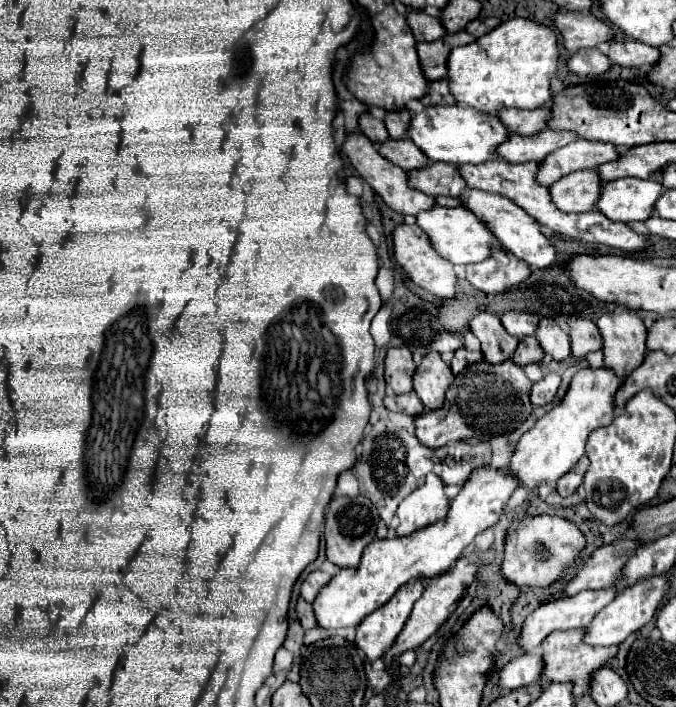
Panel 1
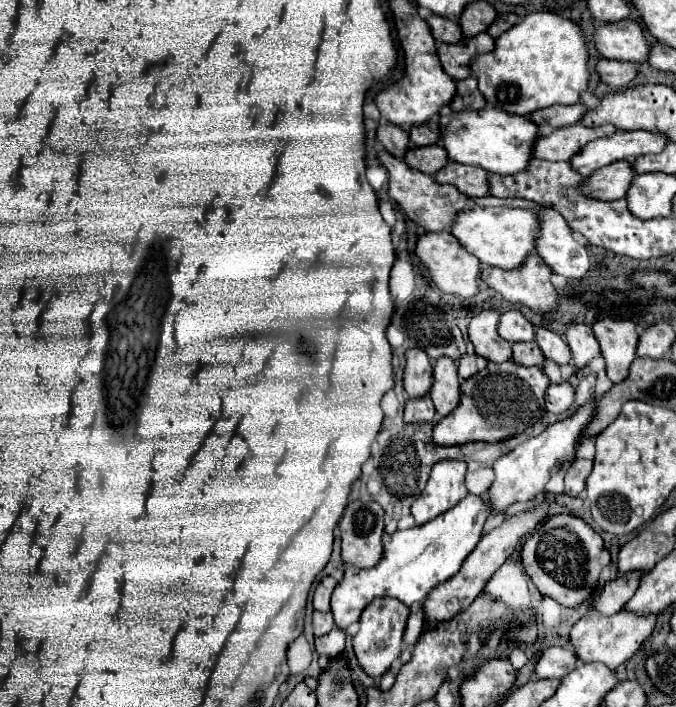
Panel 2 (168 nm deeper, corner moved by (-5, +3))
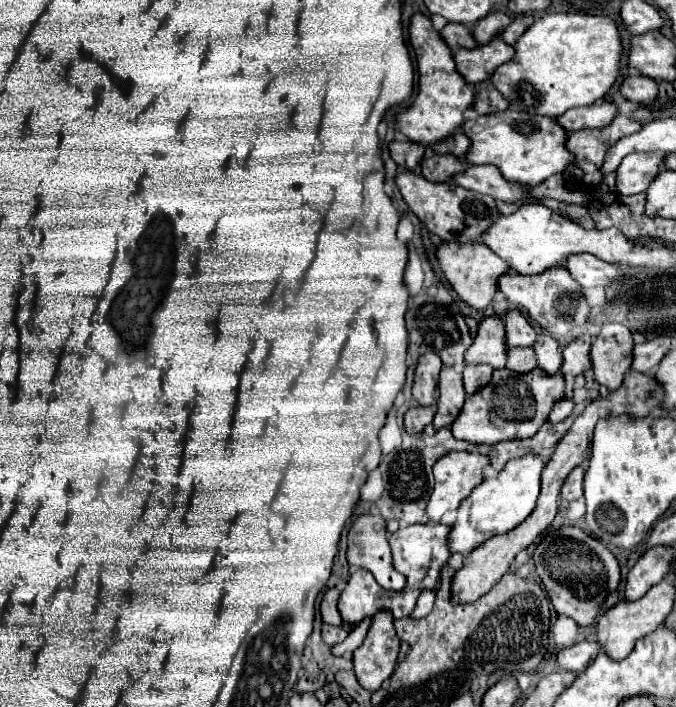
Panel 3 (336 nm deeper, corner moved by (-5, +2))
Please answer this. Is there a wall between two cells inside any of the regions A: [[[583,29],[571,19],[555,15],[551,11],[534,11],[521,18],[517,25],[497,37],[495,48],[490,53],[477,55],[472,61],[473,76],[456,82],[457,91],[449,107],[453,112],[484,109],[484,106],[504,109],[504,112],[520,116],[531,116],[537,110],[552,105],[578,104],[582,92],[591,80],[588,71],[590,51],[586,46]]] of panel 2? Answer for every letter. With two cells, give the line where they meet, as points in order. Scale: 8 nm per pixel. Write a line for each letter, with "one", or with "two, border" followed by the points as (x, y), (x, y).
A: two, border (473, 76), (476, 78), (478, 89), (487, 105)

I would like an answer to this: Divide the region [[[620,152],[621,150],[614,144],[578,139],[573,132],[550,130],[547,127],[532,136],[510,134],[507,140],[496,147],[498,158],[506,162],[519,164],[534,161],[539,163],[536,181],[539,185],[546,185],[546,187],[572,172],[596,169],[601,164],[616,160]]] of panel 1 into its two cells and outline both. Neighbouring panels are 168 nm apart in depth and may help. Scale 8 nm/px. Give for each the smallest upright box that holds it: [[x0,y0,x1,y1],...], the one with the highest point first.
[[496,130,578,164],[536,139,620,187]]

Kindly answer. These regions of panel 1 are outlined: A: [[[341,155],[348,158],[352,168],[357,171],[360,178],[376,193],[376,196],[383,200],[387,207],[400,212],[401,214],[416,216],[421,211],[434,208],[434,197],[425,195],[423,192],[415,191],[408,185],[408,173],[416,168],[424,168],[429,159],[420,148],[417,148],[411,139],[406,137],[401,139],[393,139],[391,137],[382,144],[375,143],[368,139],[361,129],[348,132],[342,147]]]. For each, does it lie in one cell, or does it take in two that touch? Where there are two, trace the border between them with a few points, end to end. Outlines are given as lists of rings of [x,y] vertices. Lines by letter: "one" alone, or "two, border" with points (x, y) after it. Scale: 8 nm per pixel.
A: two, border (378, 145), (377, 150), (384, 157), (408, 172)

